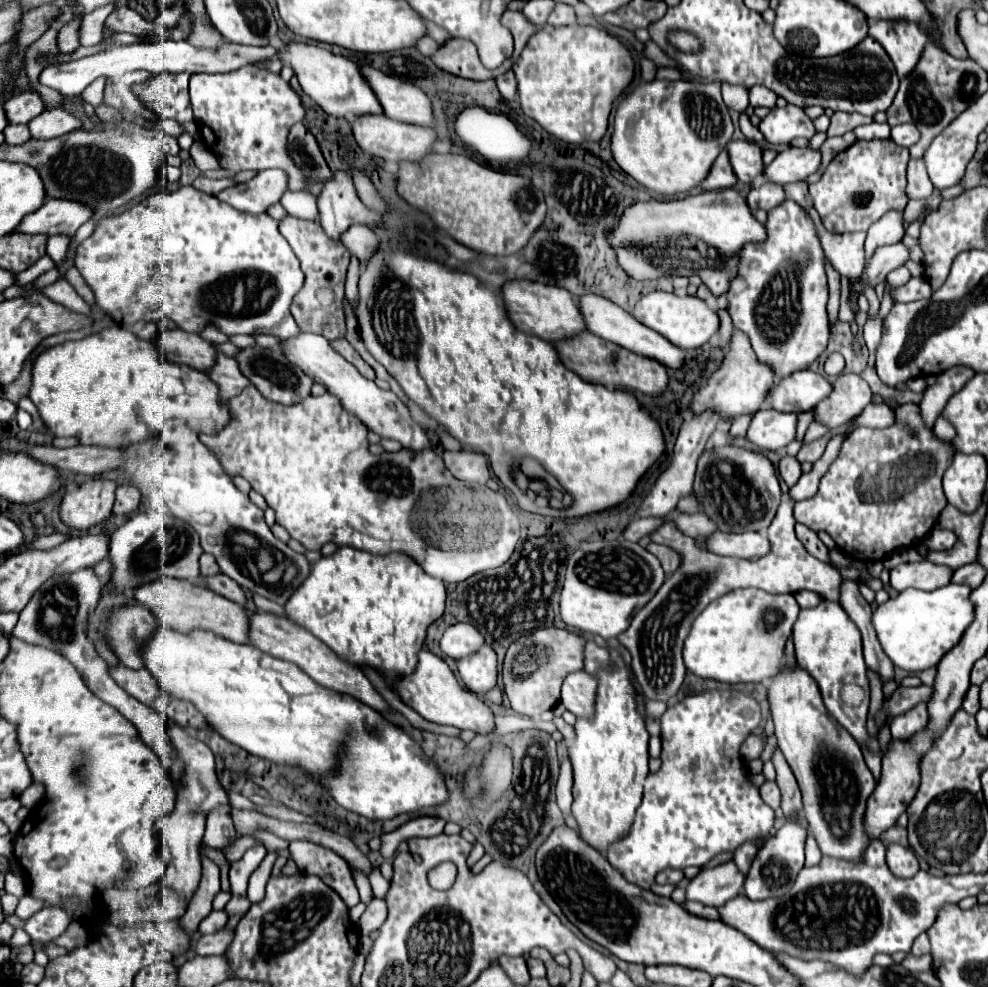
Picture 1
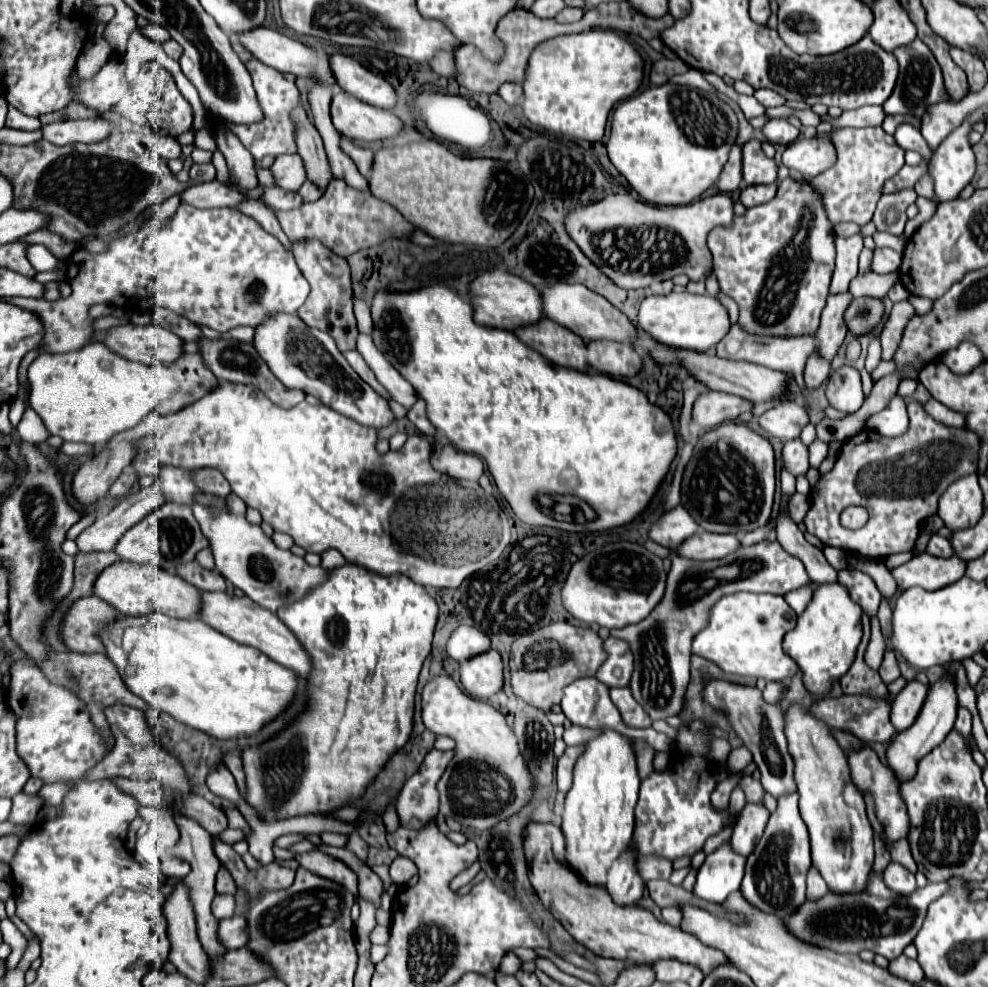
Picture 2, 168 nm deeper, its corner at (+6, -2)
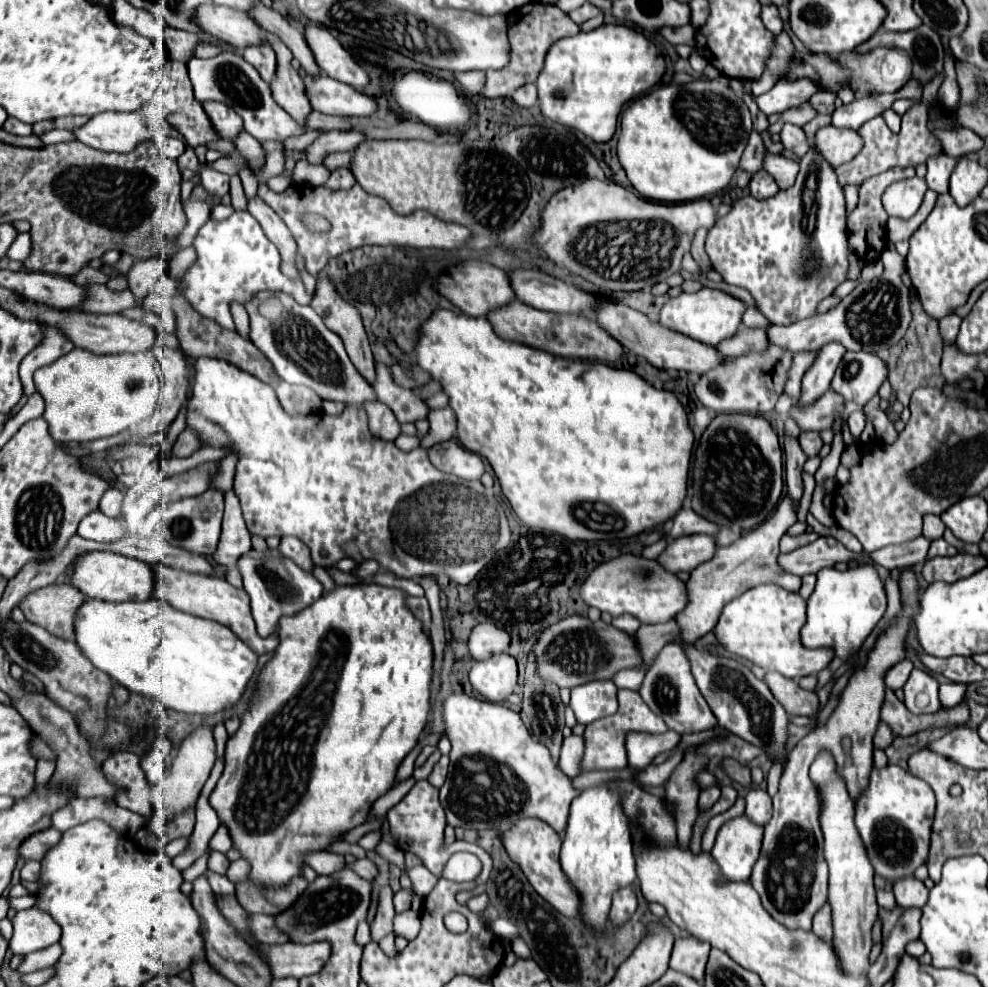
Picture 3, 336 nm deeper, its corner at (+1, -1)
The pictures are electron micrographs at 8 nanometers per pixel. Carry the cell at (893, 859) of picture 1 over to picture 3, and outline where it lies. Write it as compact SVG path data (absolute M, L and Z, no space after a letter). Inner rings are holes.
M903 877L893 883L893 893L899 907L923 907L927 903L927 887L915 877Z

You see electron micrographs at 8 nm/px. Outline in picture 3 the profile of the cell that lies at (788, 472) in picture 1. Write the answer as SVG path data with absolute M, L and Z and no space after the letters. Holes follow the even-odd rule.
M803 431L803 433L799 433L799 445L807 457L815 457L819 453L819 449L823 447L823 441L817 431Z

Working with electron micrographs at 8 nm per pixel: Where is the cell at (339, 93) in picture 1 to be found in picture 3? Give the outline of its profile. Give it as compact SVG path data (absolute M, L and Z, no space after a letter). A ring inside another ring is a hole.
M203 5L197 9L197 23L213 37L227 41L239 49L263 45L267 33L249 13L221 5Z

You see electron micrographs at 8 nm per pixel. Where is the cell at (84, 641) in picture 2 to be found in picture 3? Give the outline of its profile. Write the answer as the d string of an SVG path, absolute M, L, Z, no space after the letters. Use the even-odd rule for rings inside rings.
M47 585L19 603L27 621L39 625L55 637L75 637L75 613L87 597L73 585Z

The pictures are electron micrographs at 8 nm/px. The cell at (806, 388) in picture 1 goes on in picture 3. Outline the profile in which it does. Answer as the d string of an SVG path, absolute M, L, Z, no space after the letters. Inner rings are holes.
M603 303L597 309L597 319L599 319L599 325L603 329L607 329L627 351L633 351L635 355L645 357L657 369L677 369L677 371L683 369L687 373L703 375L703 373L715 369L715 365L727 363L727 357L721 355L715 347L705 345L701 341L695 341L695 339L691 339L687 335L681 335L677 331L665 329L663 325L651 321L641 311L635 311L627 305L617 305L617 303L607 305L607 303Z

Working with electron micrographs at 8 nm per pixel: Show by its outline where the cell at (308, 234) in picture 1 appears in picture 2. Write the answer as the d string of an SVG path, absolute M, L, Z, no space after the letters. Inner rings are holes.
M300 242L294 244L294 258L296 264L302 272L302 276L310 284L310 296L304 302L304 306L298 310L298 316L312 328L328 332L340 352L348 352L356 348L356 338L358 338L358 328L356 328L356 318L352 310L352 286L350 286L350 268L346 266L344 258L334 256L334 252L326 250L320 242Z

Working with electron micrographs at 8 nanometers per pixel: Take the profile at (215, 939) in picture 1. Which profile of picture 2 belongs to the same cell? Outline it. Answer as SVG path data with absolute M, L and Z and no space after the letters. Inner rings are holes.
M234 914L232 918L224 918L224 920L220 920L218 938L220 938L220 942L222 942L228 950L246 946L248 940L250 940L250 932L248 932L248 924L246 924L246 916L244 916L244 914Z

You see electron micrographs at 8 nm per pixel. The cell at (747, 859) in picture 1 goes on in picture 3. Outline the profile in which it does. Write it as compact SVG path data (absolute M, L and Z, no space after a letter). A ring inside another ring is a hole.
M749 789L745 801L747 801L745 817L751 819L751 823L755 823L755 825L765 827L767 821L771 819L771 813L773 813L771 797L767 795L767 791L763 791L763 789Z

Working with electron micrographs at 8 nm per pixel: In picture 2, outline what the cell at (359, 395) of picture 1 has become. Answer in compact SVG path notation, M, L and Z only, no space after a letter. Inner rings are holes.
M270 314L264 318L254 332L252 340L262 360L268 364L272 374L286 386L302 390L304 394L312 394L322 404L332 410L374 428L384 428L394 420L394 414L388 402L378 396L346 362L342 352L336 348L336 342L330 334L308 328L298 314Z

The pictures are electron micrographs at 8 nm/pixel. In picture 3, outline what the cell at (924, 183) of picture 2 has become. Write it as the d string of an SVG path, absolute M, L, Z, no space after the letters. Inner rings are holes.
M945 153L933 155L927 161L927 175L925 181L931 191L935 193L947 193L949 189L949 175L955 167L955 157L949 157Z

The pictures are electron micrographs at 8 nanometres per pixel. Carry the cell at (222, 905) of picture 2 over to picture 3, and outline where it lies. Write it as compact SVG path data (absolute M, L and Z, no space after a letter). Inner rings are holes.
M207 871L207 875L209 875L211 889L217 897L227 897L227 895L235 893L235 885L225 875L217 875L217 873L211 873L211 871Z

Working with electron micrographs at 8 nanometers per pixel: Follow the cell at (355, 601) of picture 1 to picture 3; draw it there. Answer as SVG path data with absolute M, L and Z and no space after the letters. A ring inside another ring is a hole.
M373 581L357 585L339 585L321 595L313 605L291 617L279 619L279 647L275 657L261 671L261 683L251 709L243 715L239 731L227 741L225 749L225 769L217 781L213 793L209 795L211 807L217 811L219 819L227 825L235 849L251 863L251 879L263 885L285 885L291 877L301 875L301 855L305 851L325 849L329 843L337 841L341 833L361 825L367 817L371 803L385 795L393 785L395 771L407 753L417 745L419 735L425 729L429 717L429 687L433 675L433 645L425 633L425 625L407 607L407 593L395 587L383 587Z

